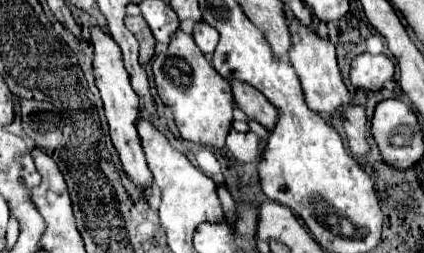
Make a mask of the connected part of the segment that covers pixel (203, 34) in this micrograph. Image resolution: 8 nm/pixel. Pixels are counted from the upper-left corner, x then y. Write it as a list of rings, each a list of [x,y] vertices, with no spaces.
[[[199,22],[195,24],[195,30],[193,30],[193,38],[197,42],[197,46],[201,48],[201,52],[211,58],[215,48],[217,48],[217,42],[219,42],[219,32],[215,28],[211,28],[209,24],[205,22]]]

